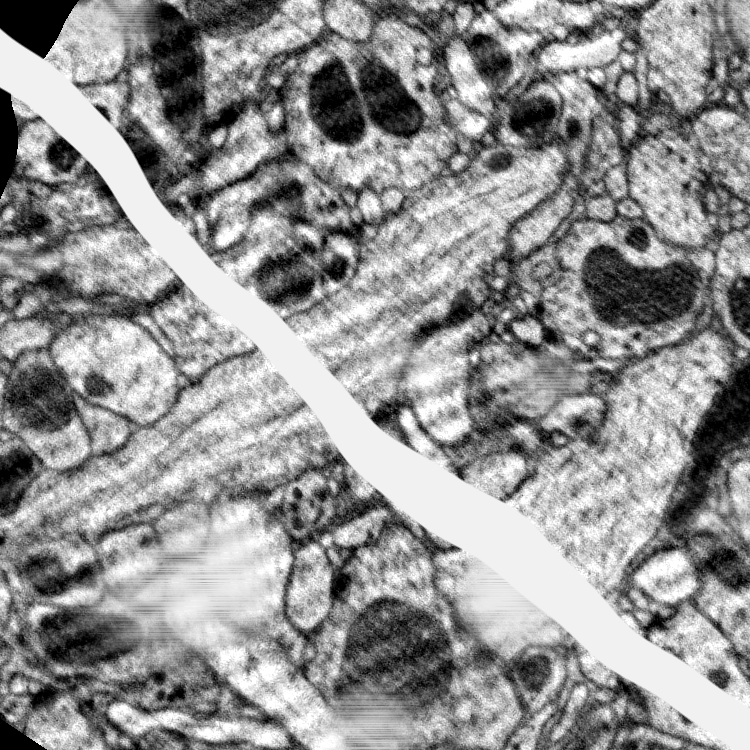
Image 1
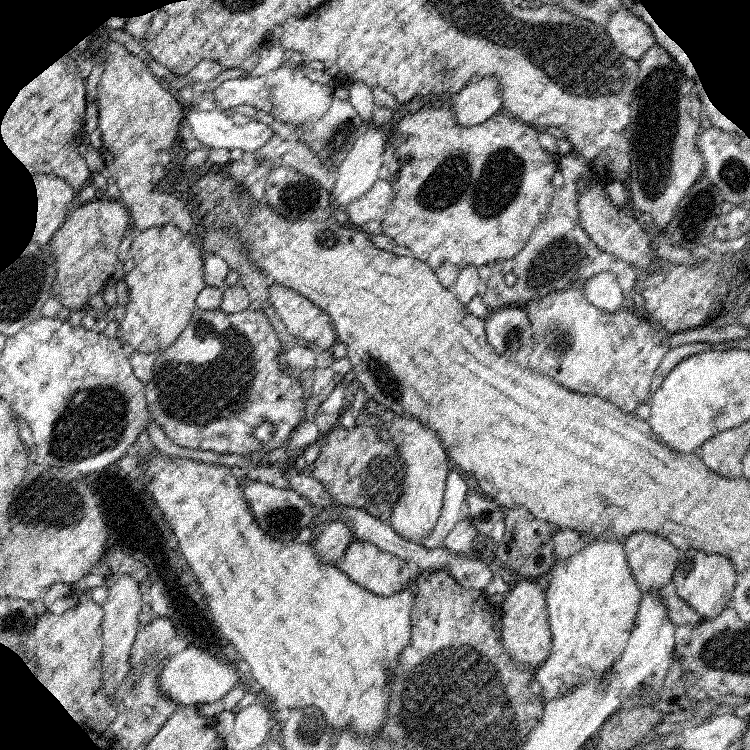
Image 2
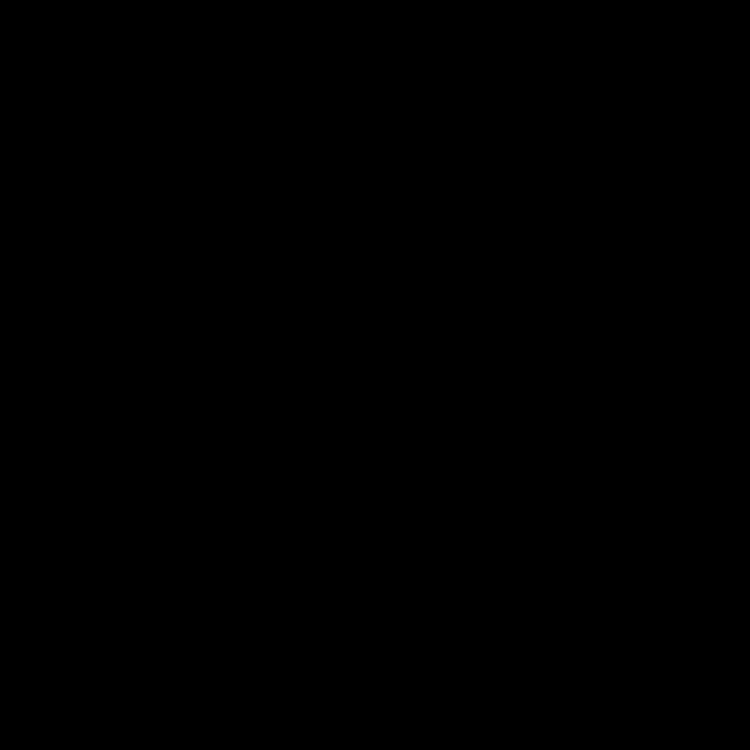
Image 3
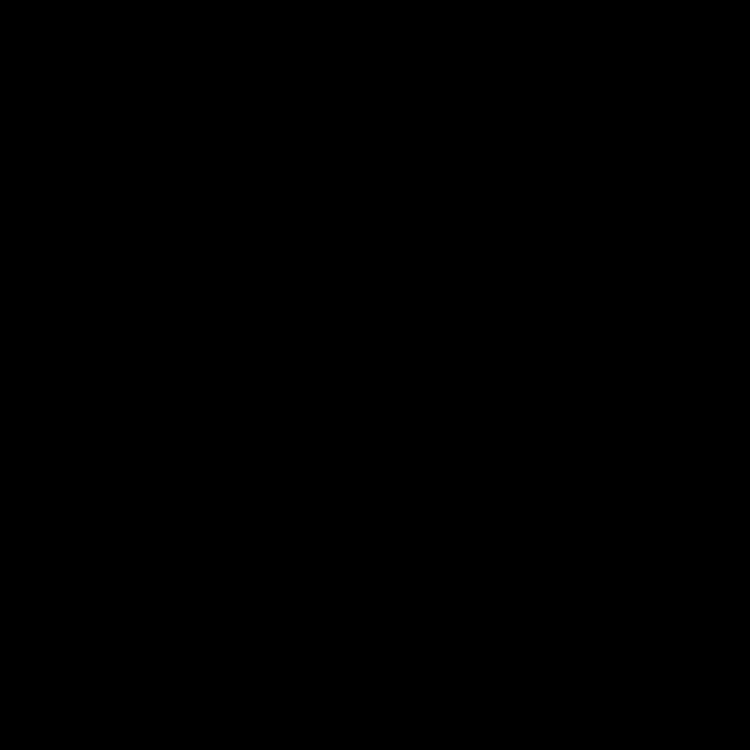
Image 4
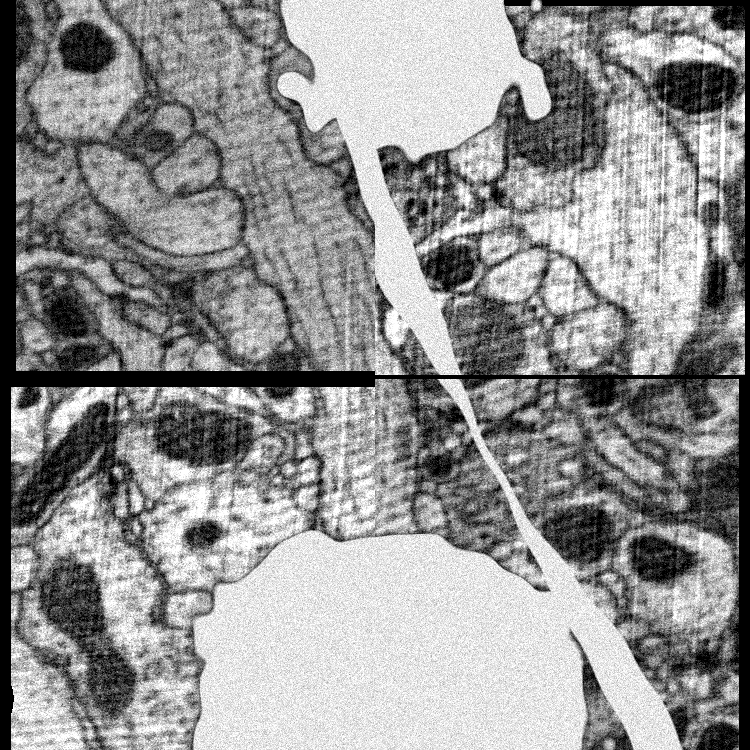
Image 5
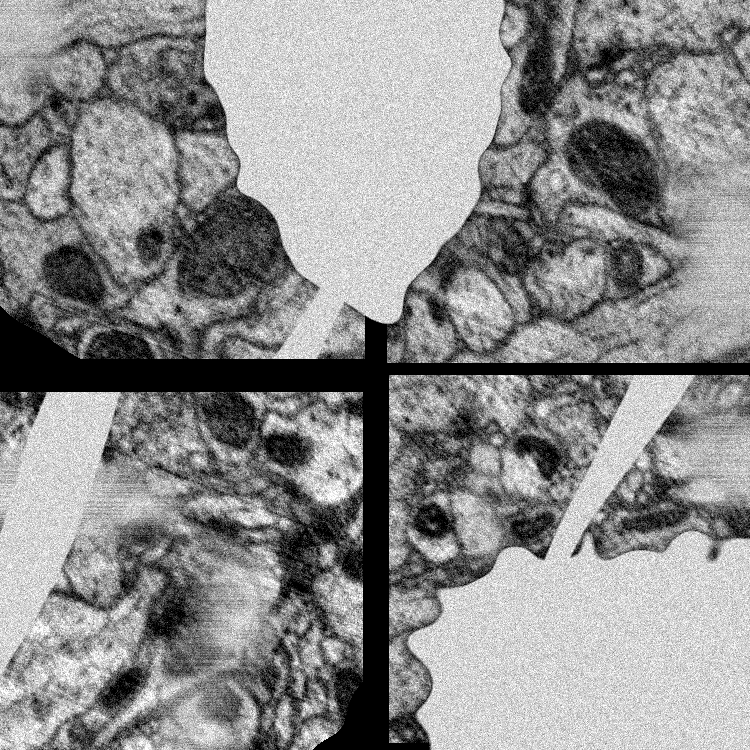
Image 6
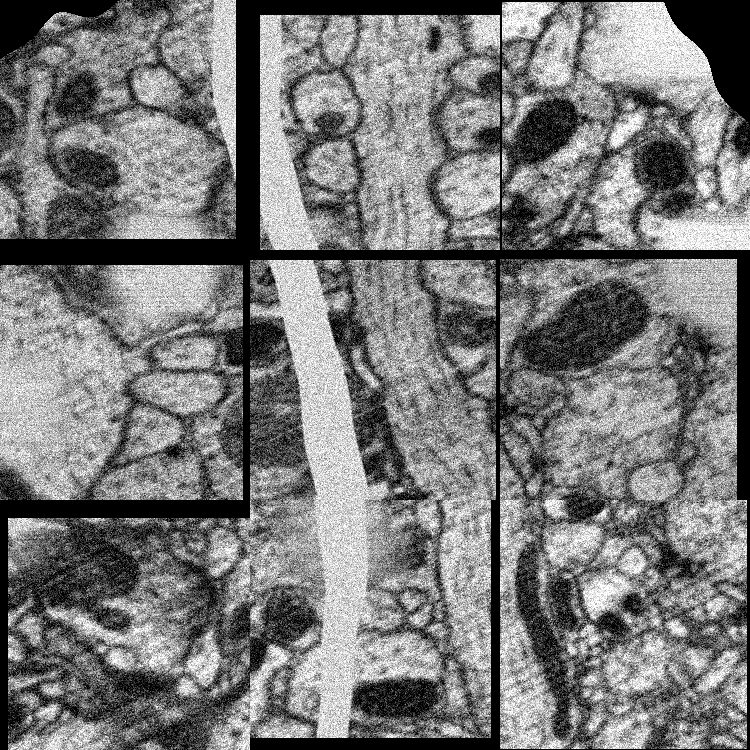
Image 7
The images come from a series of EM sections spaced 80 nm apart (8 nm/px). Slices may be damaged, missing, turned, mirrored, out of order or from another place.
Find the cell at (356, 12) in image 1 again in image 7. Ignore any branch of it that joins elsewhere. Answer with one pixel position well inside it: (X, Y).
(651, 486)

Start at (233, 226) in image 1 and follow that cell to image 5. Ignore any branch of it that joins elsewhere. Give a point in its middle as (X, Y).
(207, 361)

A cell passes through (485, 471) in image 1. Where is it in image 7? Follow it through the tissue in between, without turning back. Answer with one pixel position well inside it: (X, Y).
(153, 431)

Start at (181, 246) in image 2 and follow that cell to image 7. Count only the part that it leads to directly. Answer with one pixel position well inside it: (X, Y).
(372, 678)

